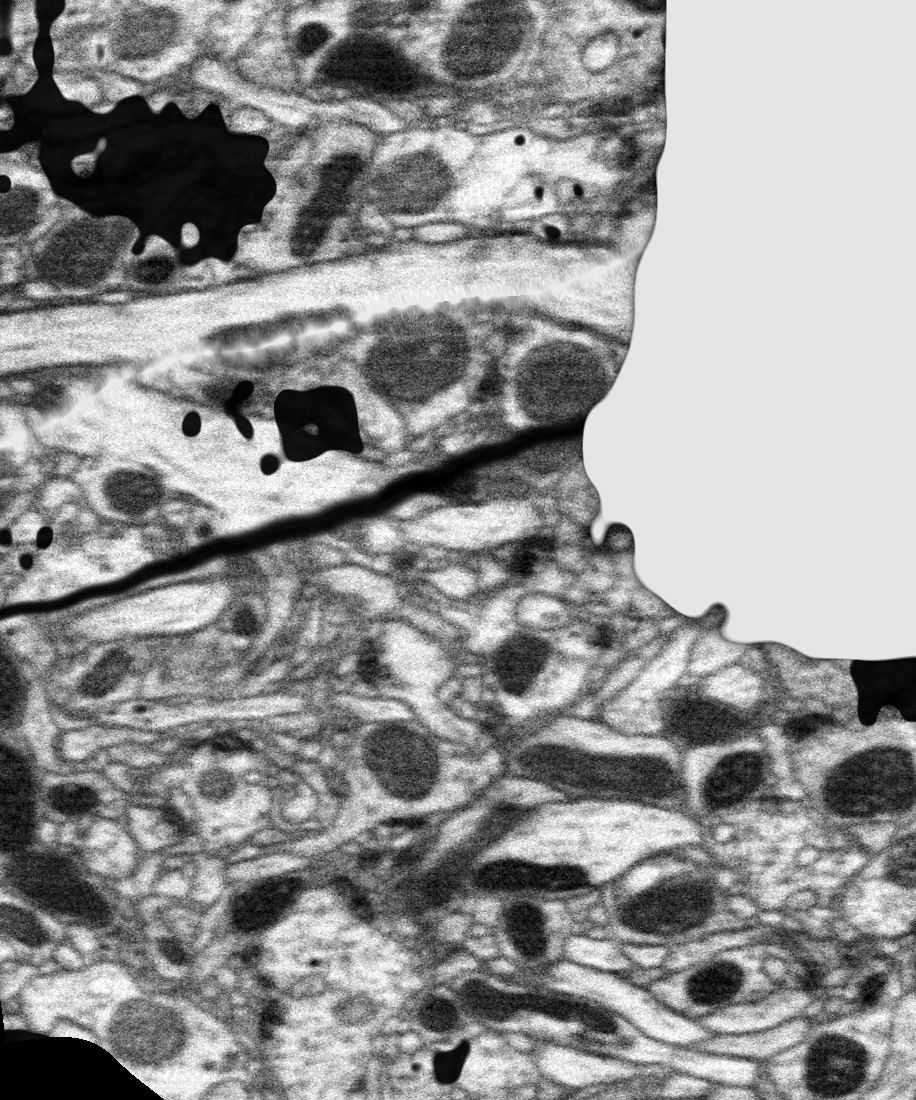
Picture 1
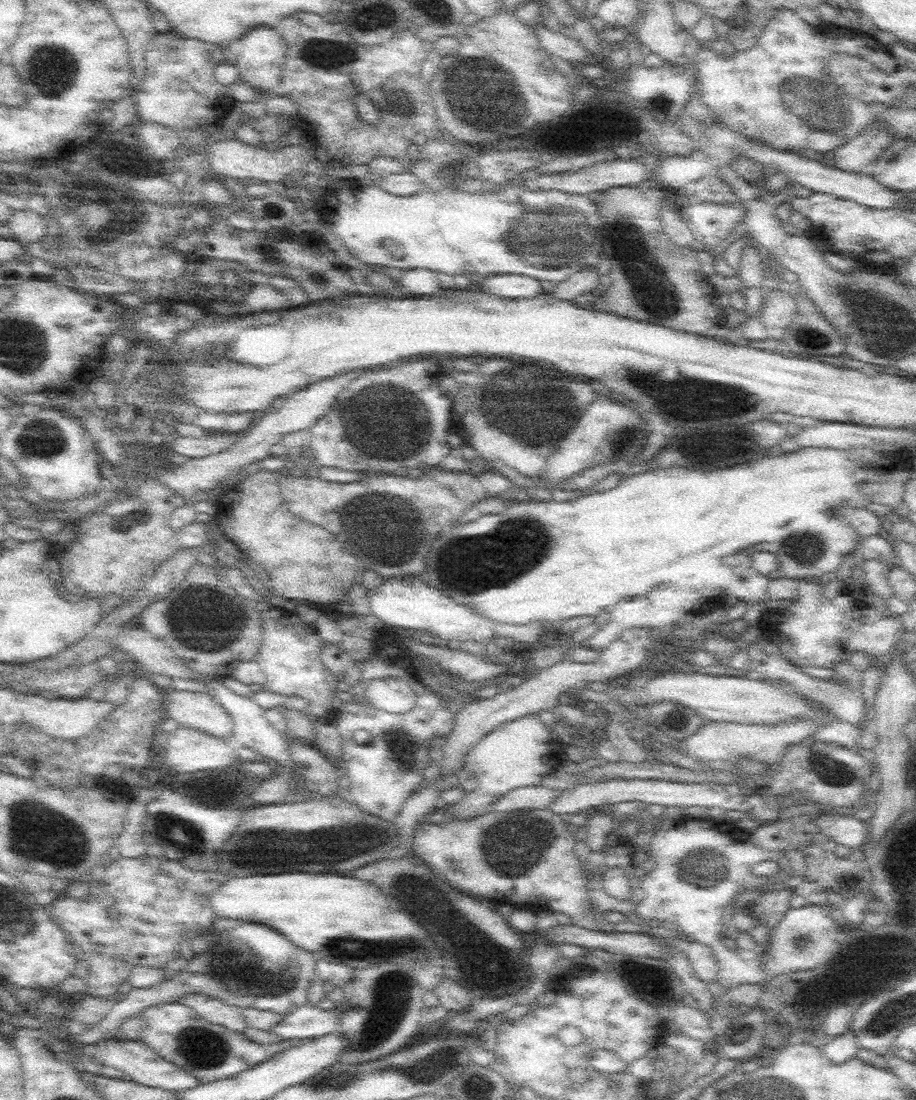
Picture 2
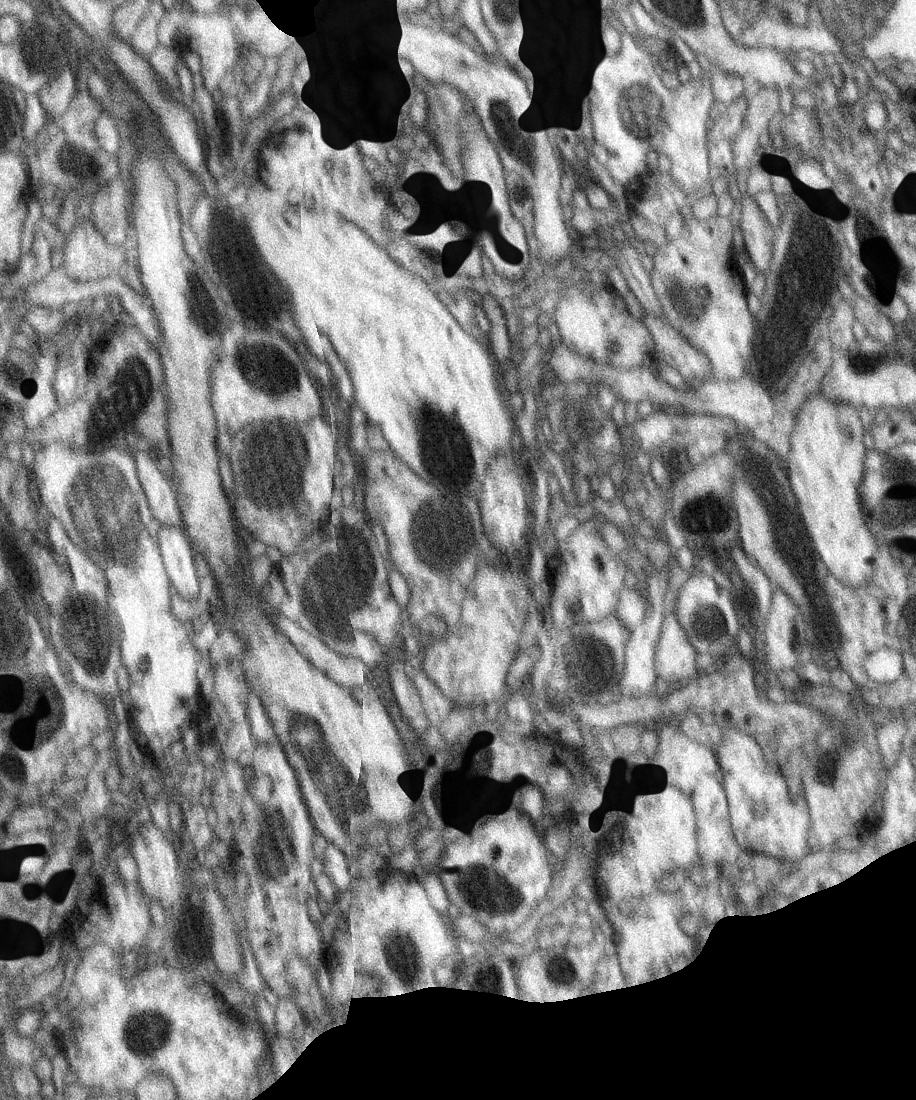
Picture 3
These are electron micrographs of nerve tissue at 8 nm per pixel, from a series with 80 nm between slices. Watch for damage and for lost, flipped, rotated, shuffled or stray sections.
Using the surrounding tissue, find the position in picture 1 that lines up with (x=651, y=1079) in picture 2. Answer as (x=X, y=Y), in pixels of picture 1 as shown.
(x=264, y=1002)

